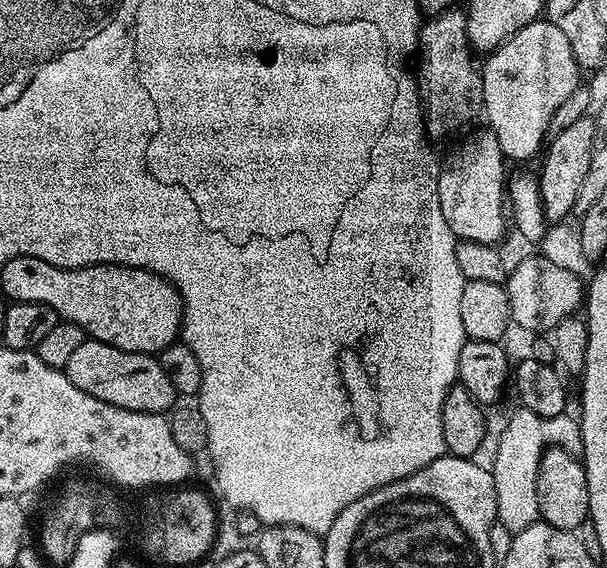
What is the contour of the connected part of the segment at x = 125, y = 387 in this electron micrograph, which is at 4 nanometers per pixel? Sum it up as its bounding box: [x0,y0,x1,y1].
[64,337,176,415]

